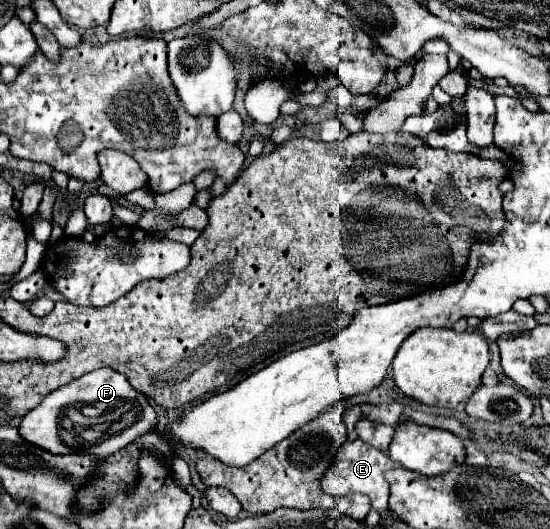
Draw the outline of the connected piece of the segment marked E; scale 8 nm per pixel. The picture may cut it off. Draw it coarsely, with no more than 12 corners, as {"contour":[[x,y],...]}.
{"contour":[[362,439],[344,443],[322,479],[334,497],[368,495],[388,511],[384,473],[400,465]]}

